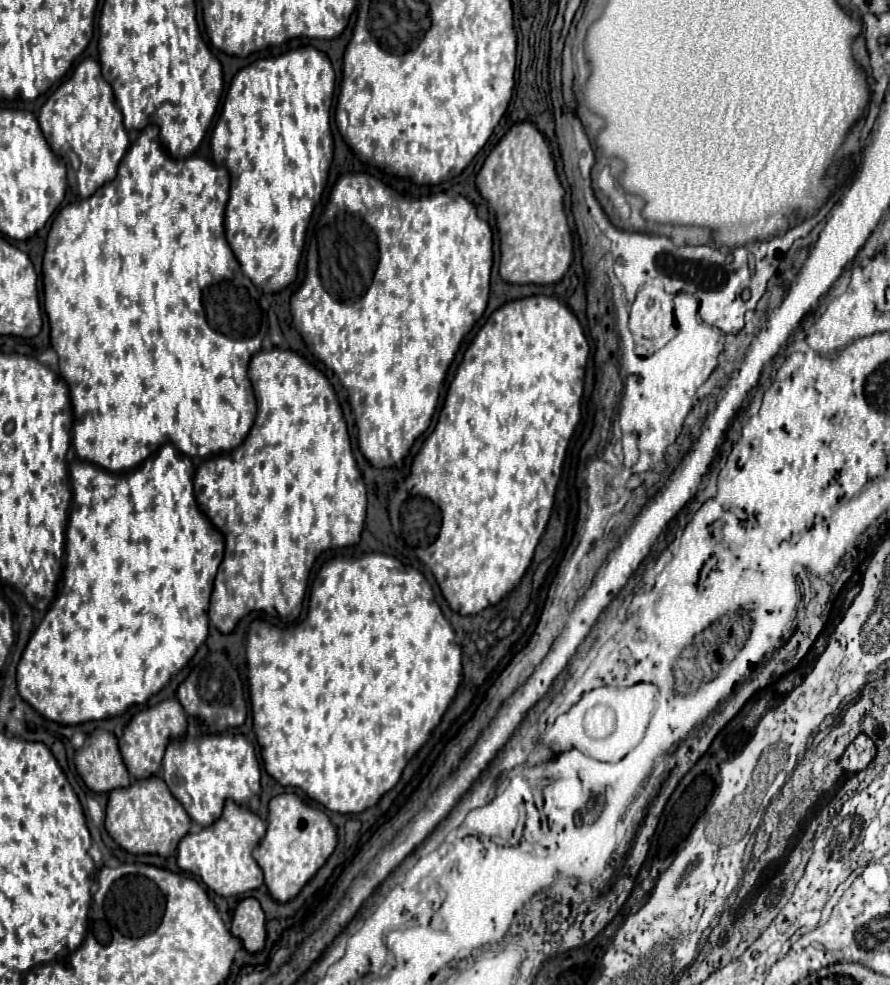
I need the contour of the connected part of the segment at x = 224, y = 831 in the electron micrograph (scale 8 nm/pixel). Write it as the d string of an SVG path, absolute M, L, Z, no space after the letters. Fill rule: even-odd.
M226 801L222 817L202 829L200 833L188 833L178 843L178 867L186 873L198 875L202 883L220 897L236 897L246 891L254 891L264 883L262 869L252 857L252 849L264 839L266 823L246 807Z

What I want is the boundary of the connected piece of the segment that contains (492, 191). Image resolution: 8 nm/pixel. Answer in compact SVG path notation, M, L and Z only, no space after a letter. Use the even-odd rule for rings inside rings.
M516 123L496 145L496 149L486 159L486 165L476 177L480 195L490 203L496 213L496 227L500 233L500 277L514 285L550 285L558 283L572 263L572 235L564 215L562 199L564 189L554 169L554 160L542 133L532 123Z

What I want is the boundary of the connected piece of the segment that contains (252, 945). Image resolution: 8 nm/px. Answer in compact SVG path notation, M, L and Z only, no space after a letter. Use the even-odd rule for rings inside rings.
M254 897L242 899L234 911L232 935L242 941L248 953L260 953L266 943L266 921L260 903Z

